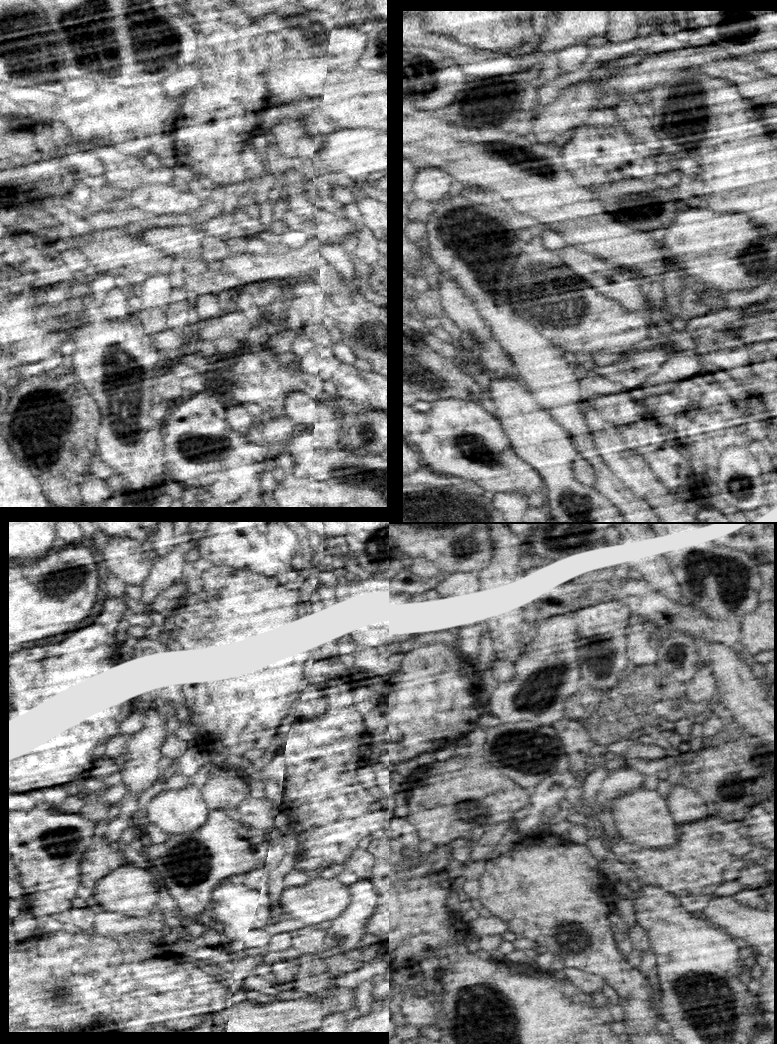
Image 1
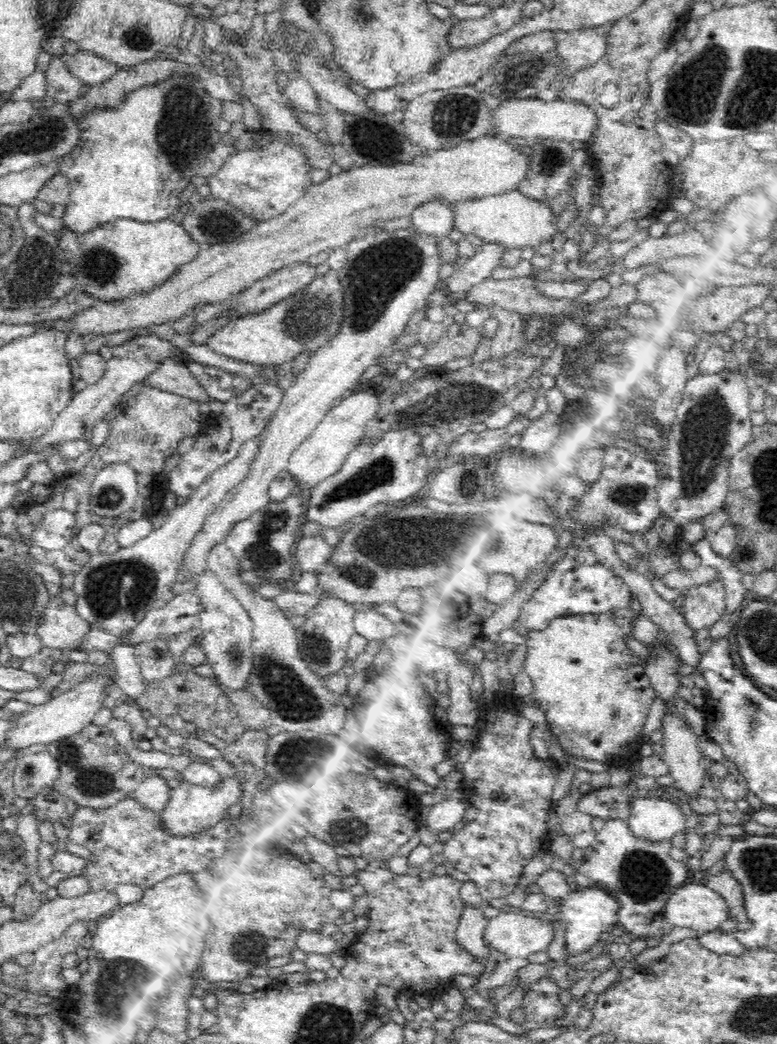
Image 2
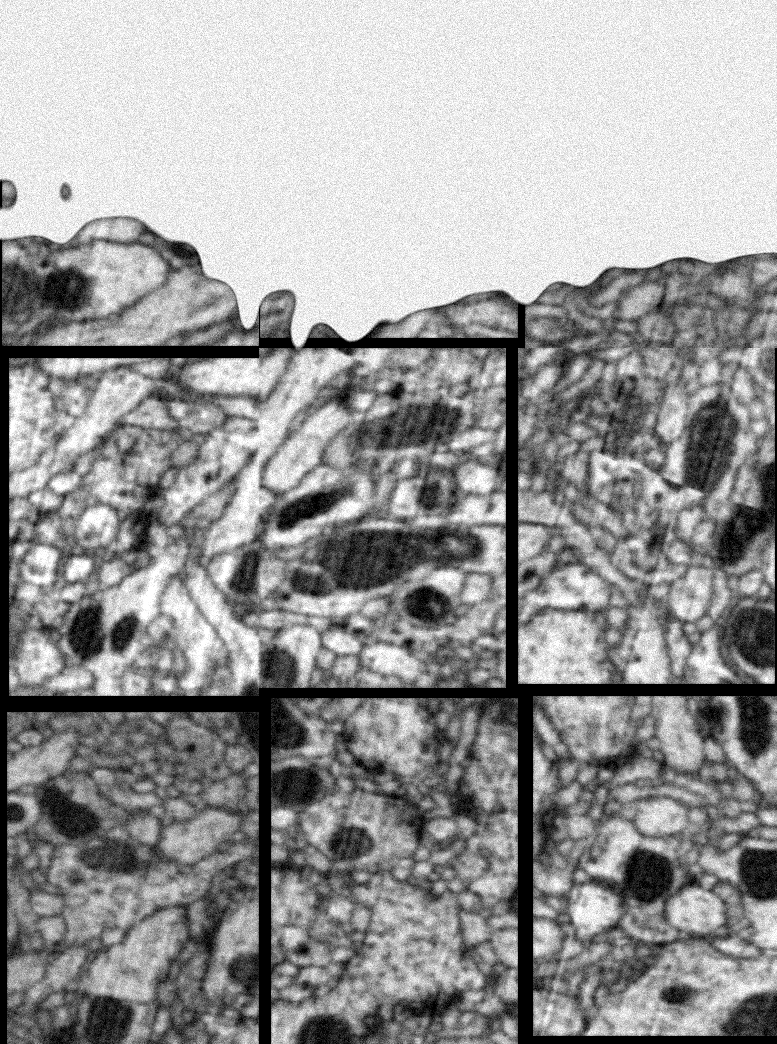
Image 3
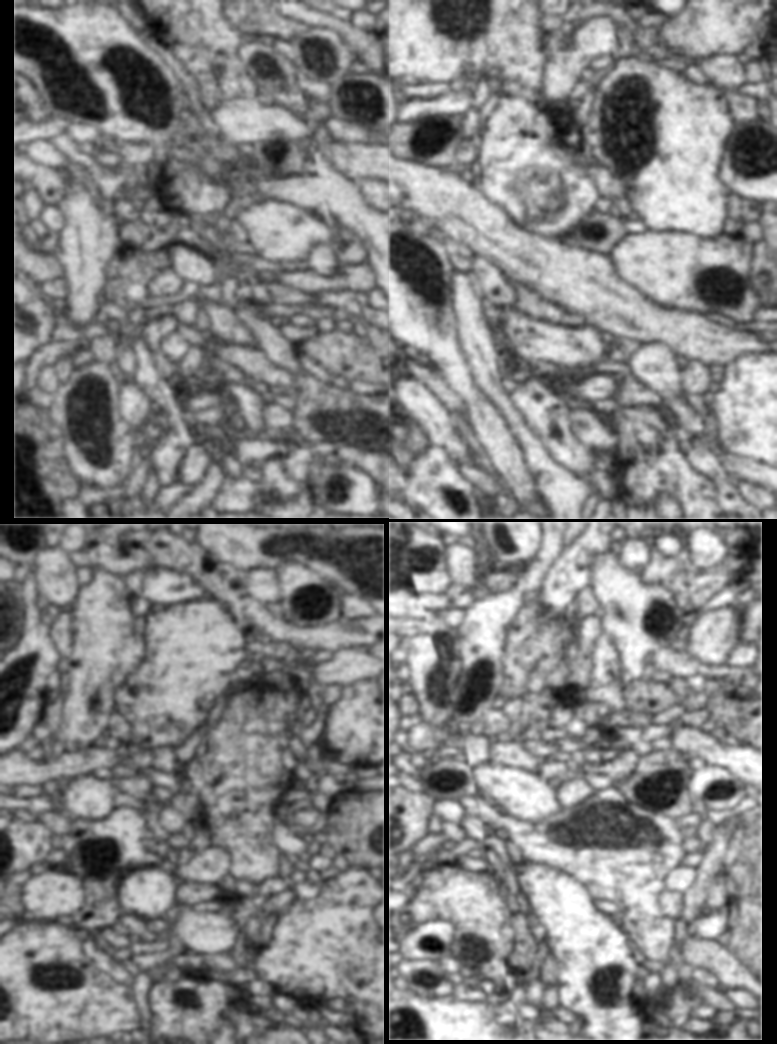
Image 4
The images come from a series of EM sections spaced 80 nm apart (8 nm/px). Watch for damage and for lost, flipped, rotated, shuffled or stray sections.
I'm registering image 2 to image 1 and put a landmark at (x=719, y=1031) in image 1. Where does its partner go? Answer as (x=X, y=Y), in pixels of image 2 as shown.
(x=107, y=1022)

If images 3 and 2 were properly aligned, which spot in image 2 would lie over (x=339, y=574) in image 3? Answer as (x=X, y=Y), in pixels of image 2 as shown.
(x=376, y=556)

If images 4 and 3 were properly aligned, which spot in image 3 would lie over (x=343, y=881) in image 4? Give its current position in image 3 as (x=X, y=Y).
(x=401, y=885)

